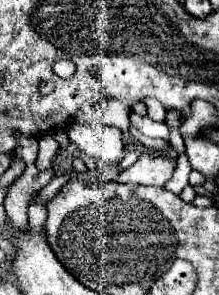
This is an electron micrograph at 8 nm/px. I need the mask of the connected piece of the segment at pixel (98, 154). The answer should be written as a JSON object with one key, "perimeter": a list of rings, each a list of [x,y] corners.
{"perimeter":[[[73,124],[67,130],[69,140],[79,146],[79,150],[97,162],[117,162],[121,160],[125,148],[121,144],[121,130],[113,126],[85,126]]]}

